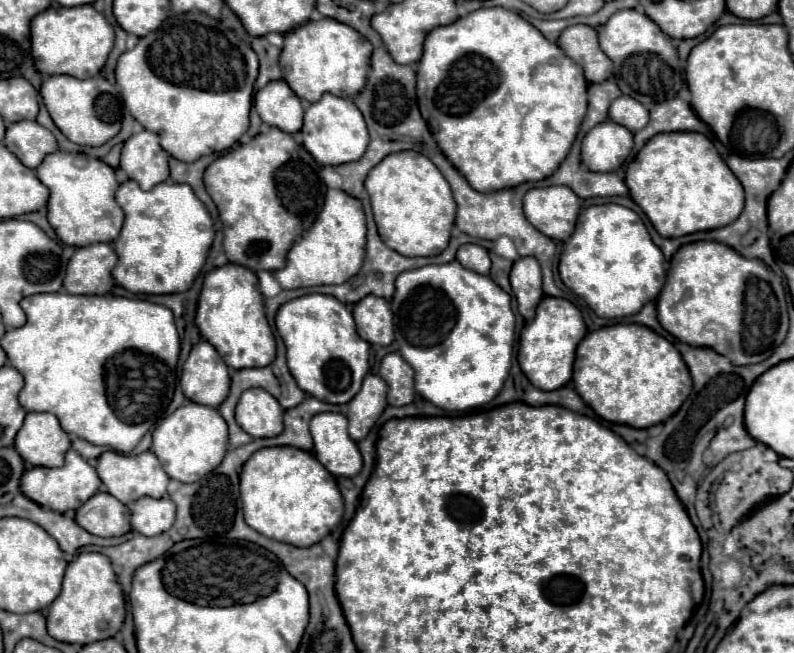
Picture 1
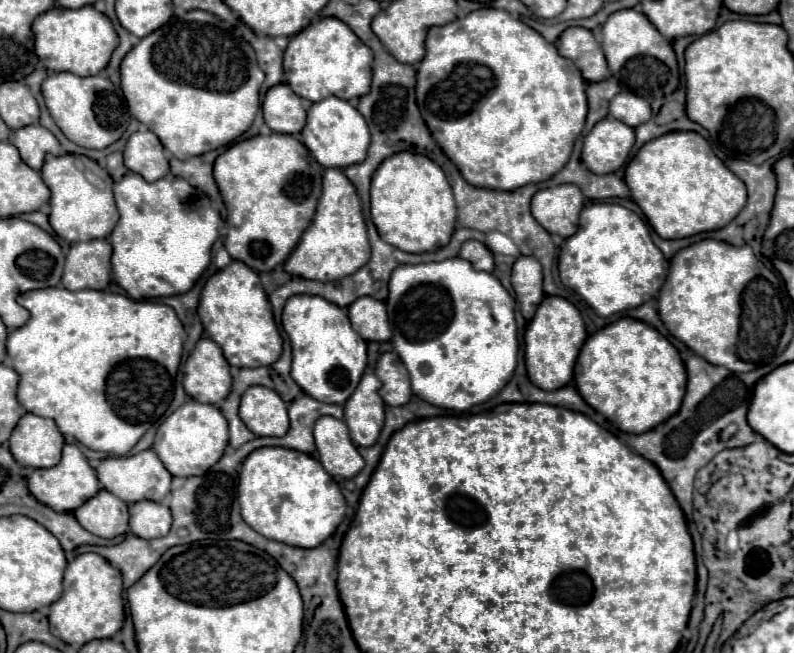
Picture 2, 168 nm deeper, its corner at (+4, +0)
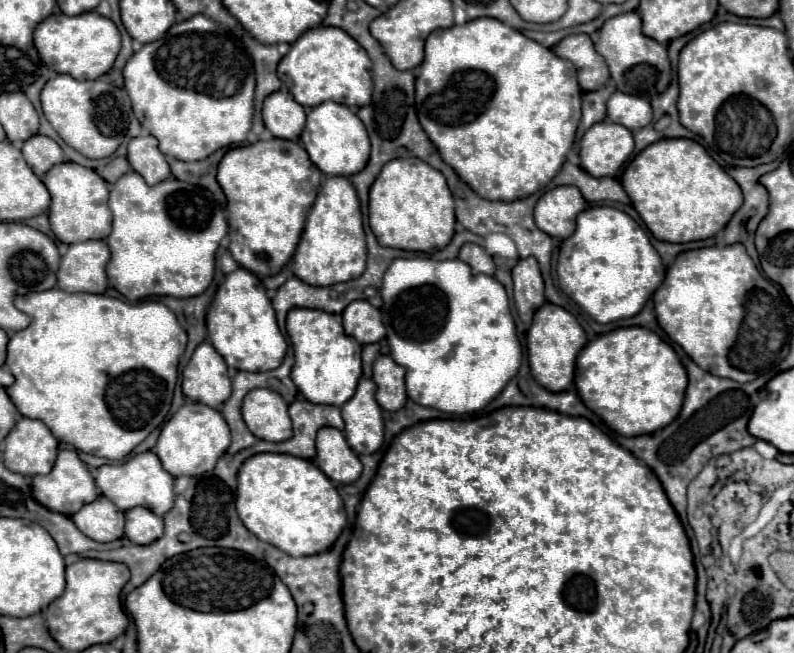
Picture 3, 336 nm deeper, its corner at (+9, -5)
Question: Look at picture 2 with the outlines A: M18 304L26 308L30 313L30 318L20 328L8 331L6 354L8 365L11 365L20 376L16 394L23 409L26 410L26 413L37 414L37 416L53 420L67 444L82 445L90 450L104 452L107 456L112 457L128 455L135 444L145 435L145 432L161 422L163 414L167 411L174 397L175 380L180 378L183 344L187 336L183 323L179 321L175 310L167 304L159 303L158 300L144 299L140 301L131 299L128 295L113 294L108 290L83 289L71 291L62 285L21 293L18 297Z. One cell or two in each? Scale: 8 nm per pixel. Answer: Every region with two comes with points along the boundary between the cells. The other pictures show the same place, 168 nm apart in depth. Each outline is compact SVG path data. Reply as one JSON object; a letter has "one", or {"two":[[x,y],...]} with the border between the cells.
{"A":"one"}

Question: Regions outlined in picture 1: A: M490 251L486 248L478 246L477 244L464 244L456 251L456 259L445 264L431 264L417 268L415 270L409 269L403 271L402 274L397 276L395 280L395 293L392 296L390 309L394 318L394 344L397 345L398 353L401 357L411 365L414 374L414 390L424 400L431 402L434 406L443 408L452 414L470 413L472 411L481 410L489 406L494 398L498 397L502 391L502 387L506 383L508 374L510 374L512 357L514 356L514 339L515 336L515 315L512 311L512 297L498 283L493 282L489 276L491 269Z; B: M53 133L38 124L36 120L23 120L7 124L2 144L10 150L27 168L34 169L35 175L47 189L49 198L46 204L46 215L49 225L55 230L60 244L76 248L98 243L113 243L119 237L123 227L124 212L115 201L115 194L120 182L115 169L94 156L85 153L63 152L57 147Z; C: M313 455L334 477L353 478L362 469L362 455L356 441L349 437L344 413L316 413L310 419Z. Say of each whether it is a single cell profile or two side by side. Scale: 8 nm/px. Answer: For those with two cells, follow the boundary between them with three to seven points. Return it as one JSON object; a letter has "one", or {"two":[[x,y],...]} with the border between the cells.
{"A":{"two":[[456,258],[468,269],[488,275]]},"B":{"two":[[58,150],[49,153],[34,169]]},"C":"one"}

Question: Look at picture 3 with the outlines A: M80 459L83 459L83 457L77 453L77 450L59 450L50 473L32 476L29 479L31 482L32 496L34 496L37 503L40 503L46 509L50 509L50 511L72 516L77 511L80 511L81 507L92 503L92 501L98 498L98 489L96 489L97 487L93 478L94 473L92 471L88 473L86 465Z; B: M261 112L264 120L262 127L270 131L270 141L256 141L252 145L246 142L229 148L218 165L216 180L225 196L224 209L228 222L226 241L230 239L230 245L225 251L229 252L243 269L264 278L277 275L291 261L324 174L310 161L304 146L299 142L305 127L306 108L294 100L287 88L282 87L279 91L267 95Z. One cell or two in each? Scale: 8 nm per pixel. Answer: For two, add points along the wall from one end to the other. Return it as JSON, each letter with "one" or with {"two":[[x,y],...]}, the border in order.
{"A":"one","B":{"two":[[270,137],[285,138],[298,142]]}}

